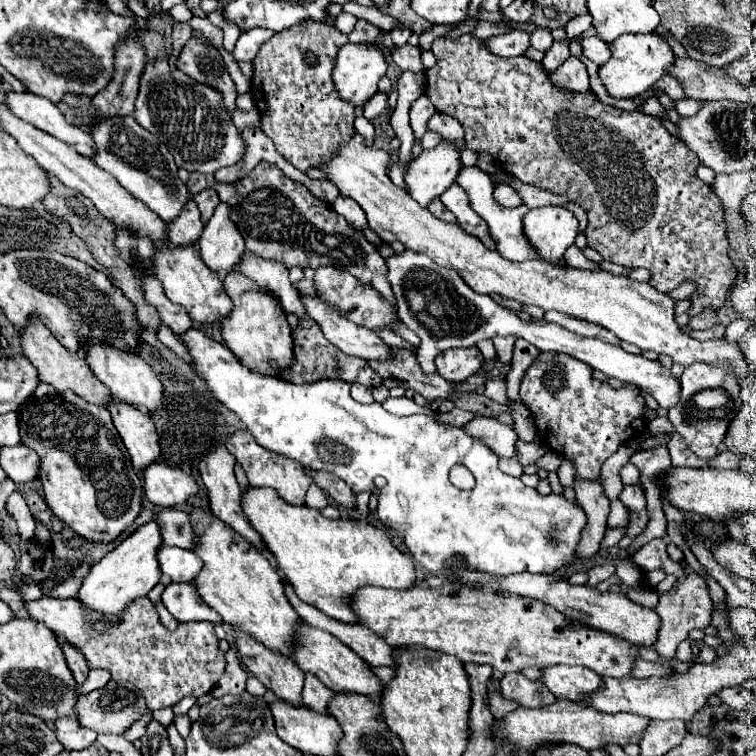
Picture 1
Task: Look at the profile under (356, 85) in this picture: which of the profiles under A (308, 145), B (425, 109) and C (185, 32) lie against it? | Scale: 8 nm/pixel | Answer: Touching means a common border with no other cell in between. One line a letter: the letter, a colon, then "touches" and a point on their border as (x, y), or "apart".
A: touches (334, 85)
B: apart
C: apart

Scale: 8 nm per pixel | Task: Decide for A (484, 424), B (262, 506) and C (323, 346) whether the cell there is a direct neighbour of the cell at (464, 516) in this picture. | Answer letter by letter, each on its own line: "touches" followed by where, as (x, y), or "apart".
A: touches (480, 442)
B: touches (411, 556)
C: touches (312, 382)

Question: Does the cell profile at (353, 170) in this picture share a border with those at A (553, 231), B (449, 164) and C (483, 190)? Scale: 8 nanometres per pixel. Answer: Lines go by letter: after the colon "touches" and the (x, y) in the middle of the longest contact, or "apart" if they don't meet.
A: touches (550, 261)
B: touches (414, 199)
C: touches (514, 261)

